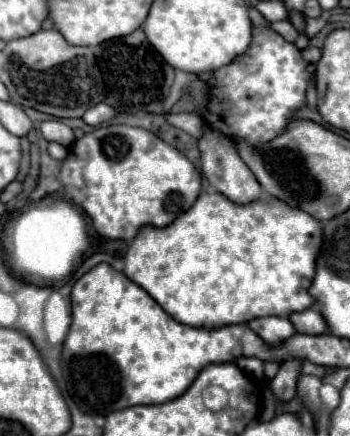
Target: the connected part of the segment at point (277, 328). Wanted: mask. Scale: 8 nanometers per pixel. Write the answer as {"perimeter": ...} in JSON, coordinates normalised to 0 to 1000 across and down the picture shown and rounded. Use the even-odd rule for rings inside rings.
{"perimeter":[[[754,725],[754,729],[726,729],[709,739],[709,748],[766,784],[766,794],[789,794],[789,784],[817,784],[846,766],[846,752],[823,729],[806,725]]]}

